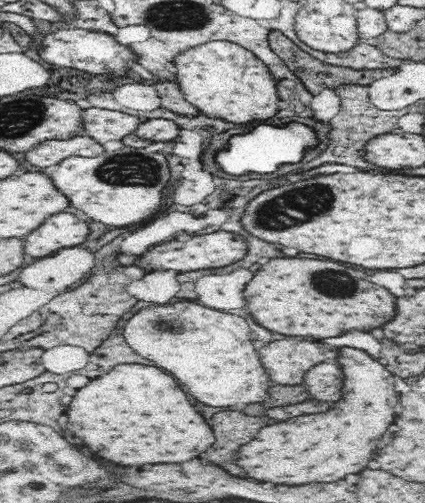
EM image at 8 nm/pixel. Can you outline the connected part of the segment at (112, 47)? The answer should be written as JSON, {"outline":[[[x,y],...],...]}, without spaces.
{"outline":[[[65,26],[56,32],[45,34],[41,40],[41,58],[45,62],[51,62],[55,66],[65,68],[77,68],[83,71],[95,73],[124,74],[125,63],[133,60],[133,53],[130,47],[121,45],[113,39],[108,32],[95,32],[85,28]]]}

